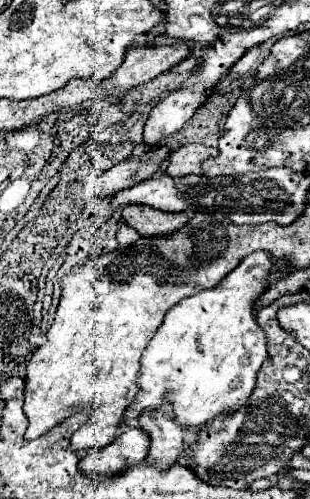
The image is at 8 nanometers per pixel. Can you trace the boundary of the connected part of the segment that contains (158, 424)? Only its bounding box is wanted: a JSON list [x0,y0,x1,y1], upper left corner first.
[116,400,186,468]

